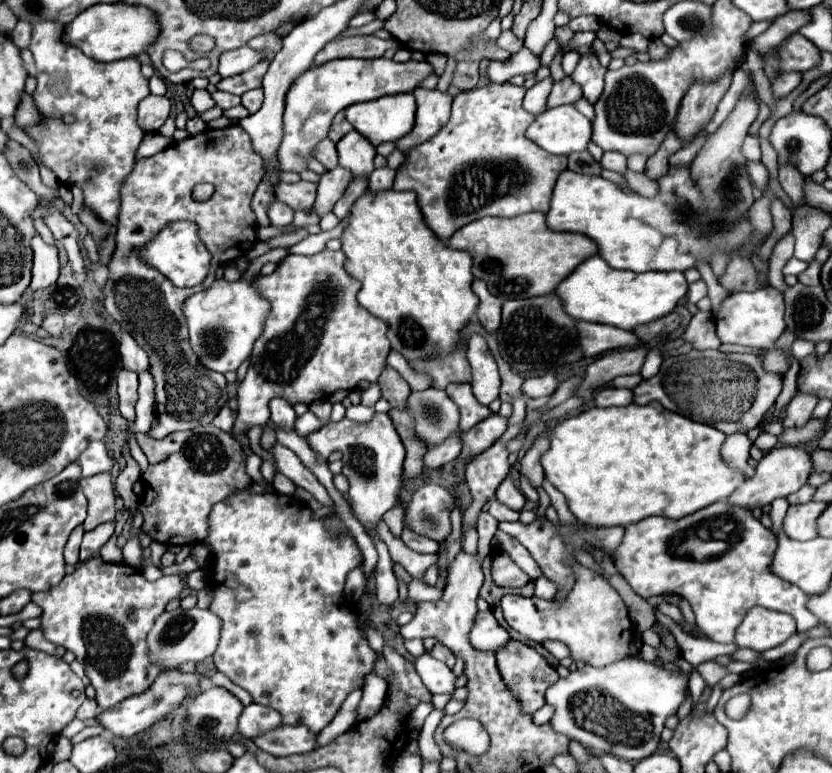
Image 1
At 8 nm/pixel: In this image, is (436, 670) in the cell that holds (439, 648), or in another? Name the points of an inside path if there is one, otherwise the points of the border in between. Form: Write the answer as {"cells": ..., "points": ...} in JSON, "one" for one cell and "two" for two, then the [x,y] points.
{"cells":"two","points":[[430,653],[432,656],[435,656],[438,660],[444,662],[444,664],[447,664],[448,668],[452,669]]}

